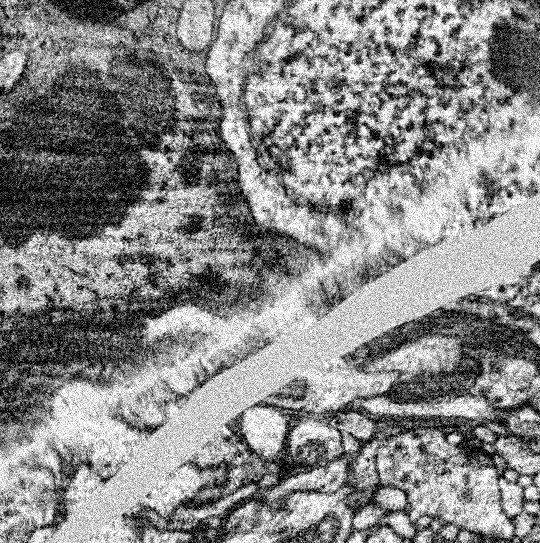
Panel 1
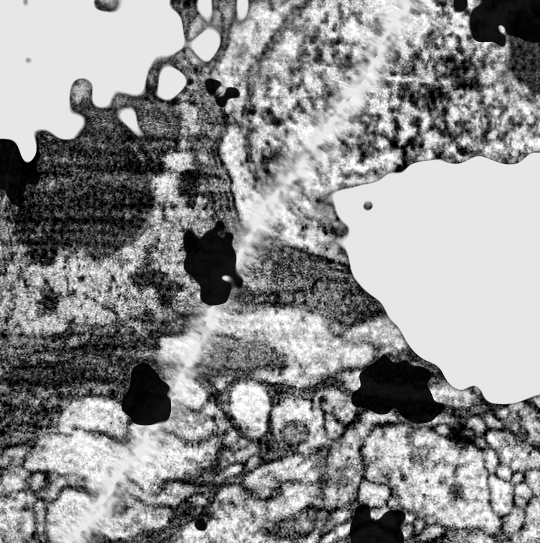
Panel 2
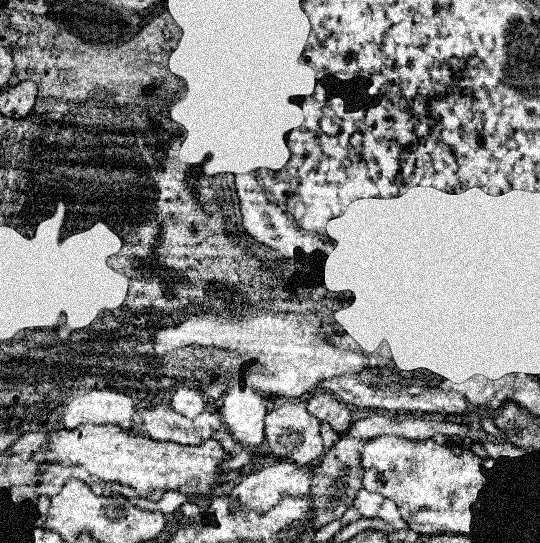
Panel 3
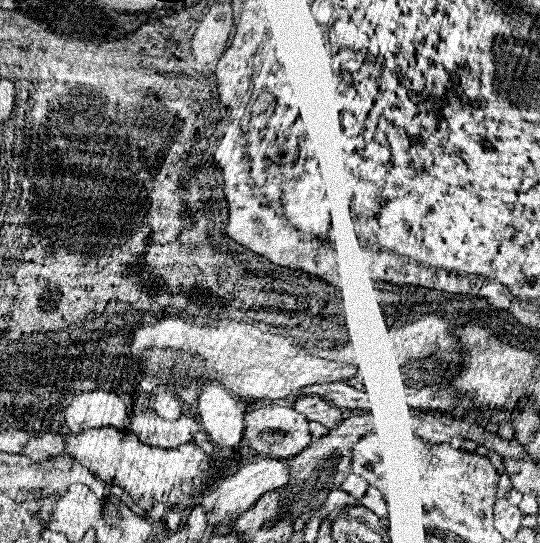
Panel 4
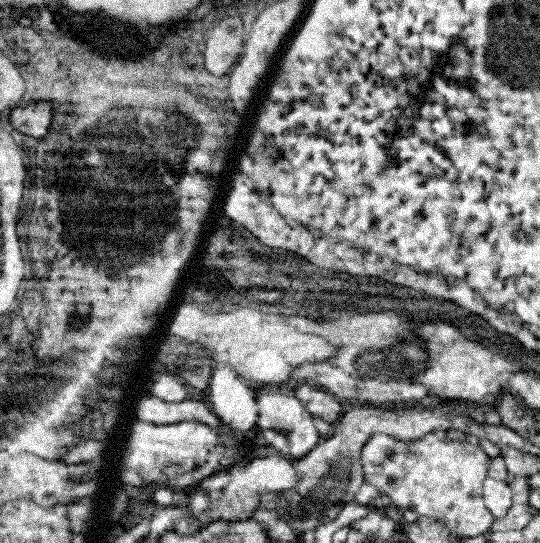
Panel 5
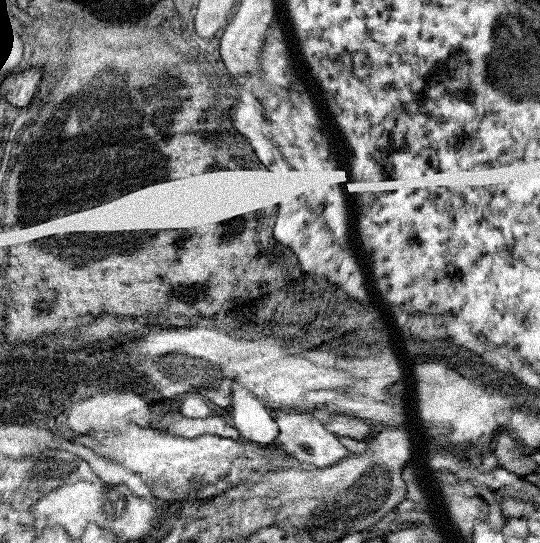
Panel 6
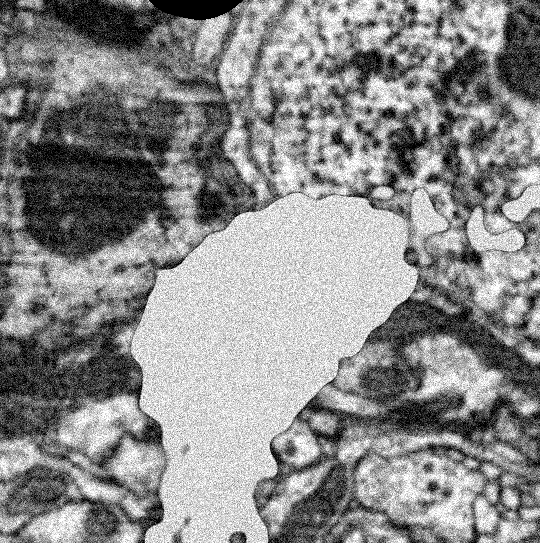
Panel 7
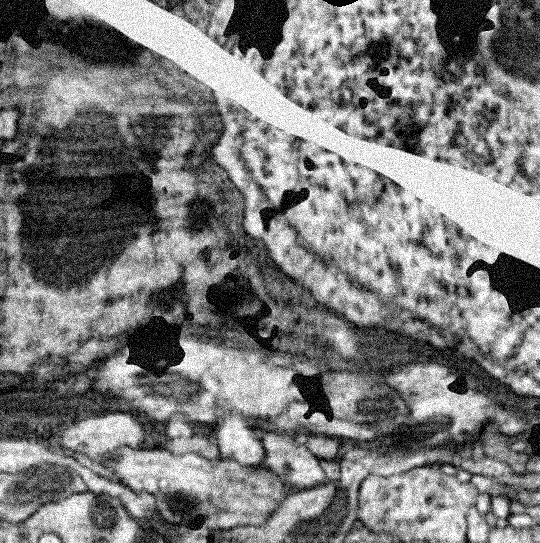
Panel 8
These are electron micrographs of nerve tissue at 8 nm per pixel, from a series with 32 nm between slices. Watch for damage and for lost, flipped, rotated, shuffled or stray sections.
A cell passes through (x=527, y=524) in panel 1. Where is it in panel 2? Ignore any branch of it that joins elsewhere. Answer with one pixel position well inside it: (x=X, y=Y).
(x=515, y=521)

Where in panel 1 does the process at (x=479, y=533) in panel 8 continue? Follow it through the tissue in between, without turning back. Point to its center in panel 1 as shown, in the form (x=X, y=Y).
(x=512, y=496)

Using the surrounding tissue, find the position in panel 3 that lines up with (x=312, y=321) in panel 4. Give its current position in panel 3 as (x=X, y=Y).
(x=316, y=308)

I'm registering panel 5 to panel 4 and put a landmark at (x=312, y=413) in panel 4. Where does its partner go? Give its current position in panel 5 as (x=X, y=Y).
(x=313, y=402)

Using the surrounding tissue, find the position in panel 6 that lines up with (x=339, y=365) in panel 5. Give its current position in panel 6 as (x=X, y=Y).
(x=367, y=393)

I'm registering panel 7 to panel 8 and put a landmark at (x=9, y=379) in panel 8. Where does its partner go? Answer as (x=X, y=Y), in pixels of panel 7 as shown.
(x=9, y=349)

